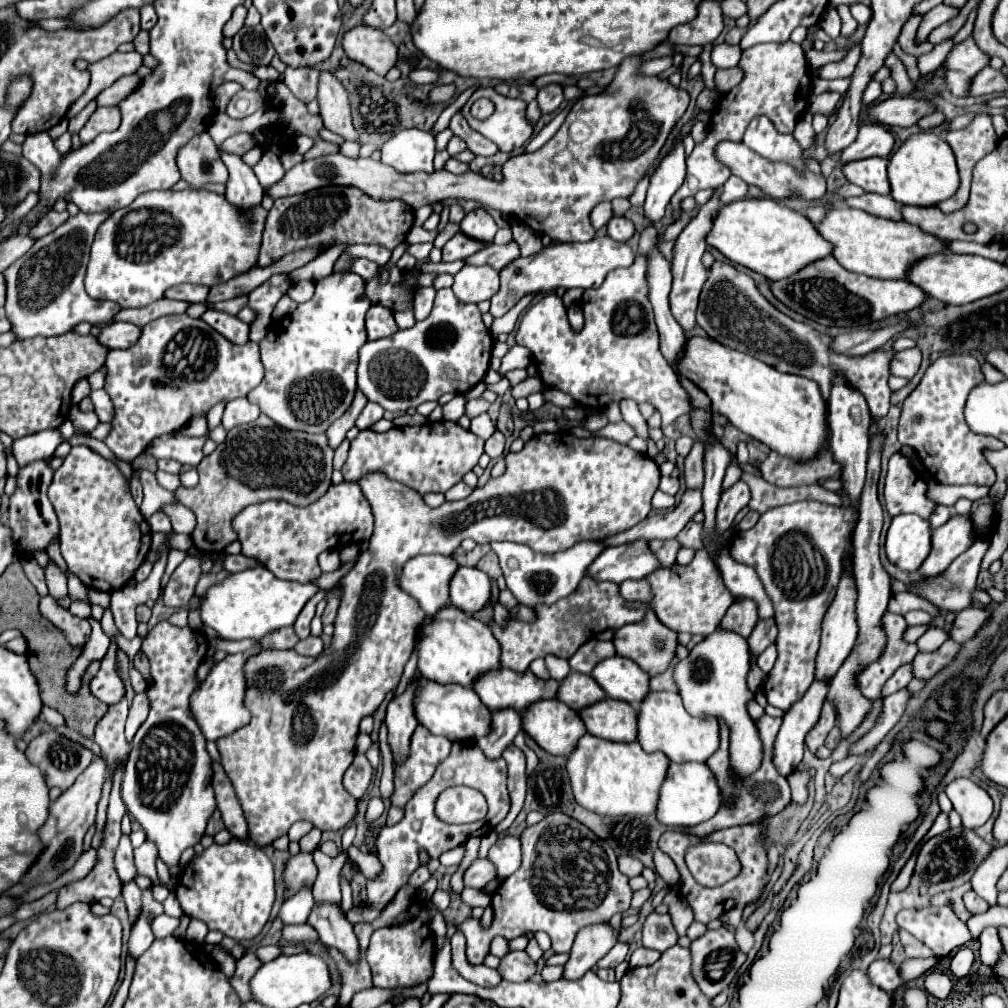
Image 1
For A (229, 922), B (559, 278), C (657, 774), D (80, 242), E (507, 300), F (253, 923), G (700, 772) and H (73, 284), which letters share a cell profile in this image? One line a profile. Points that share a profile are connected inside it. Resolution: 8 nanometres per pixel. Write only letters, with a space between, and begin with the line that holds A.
A F
B E
C
D H
G

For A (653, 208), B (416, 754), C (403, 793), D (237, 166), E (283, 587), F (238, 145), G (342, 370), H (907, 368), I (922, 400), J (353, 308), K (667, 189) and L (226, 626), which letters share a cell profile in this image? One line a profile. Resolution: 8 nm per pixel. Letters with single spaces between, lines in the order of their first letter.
A K
B C
D
E L
F
G J
H
I

